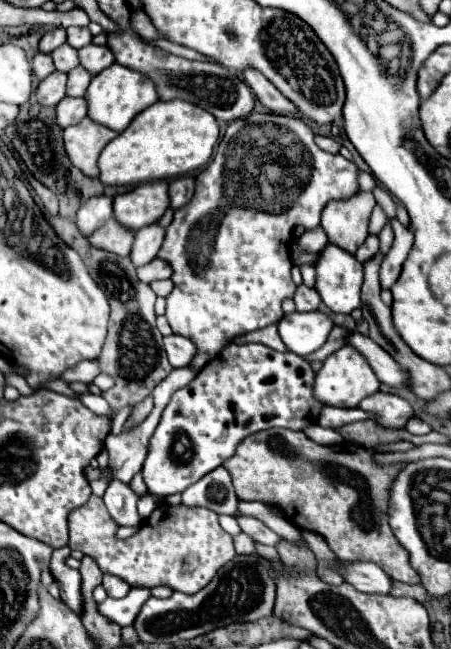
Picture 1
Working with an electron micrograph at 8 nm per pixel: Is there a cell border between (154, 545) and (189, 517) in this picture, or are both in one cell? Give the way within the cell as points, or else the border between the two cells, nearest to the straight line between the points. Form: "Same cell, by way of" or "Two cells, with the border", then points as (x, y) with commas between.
Same cell, by way of (154, 535)

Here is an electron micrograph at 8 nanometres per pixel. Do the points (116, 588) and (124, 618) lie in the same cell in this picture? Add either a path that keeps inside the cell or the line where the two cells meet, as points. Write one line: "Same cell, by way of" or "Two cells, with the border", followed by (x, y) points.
Two cells, with the border (108, 597), (116, 599), (124, 598), (129, 593), (129, 590), (132, 587)

